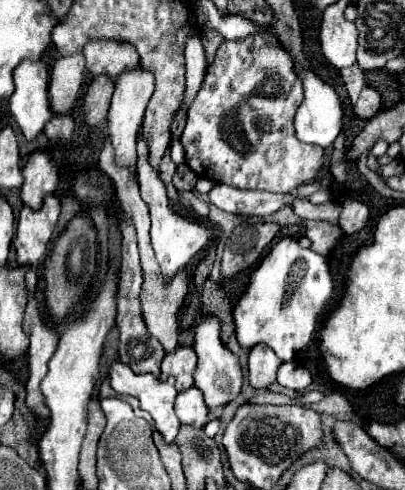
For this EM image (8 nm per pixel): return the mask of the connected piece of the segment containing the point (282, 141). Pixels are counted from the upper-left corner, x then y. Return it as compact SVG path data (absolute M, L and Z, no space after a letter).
M248 36L242 42L222 42L206 78L188 110L188 122L180 136L186 150L186 164L200 176L214 182L230 184L240 190L260 190L284 194L292 188L316 180L320 174L326 150L312 144L302 144L294 132L294 114L302 102L302 82L294 74L290 56L266 36Z

